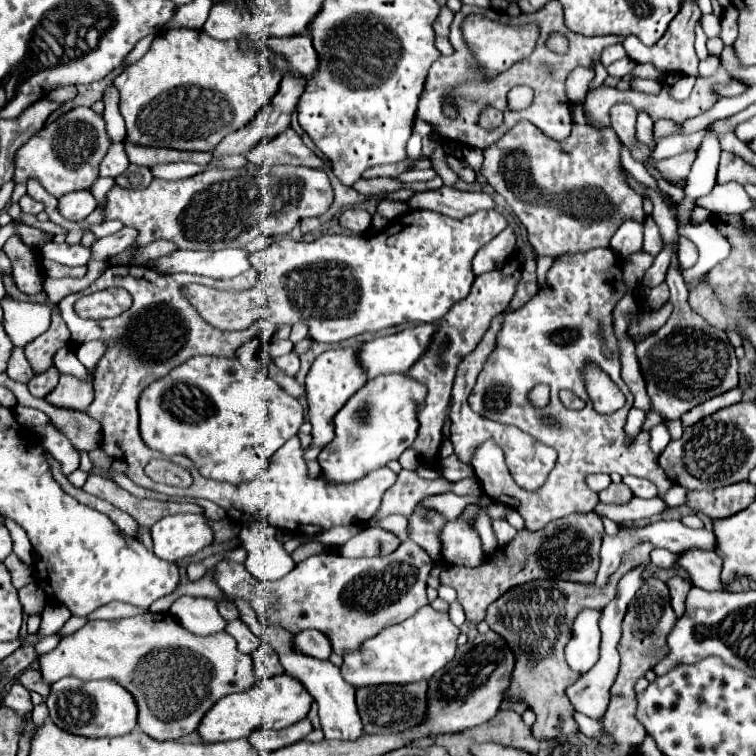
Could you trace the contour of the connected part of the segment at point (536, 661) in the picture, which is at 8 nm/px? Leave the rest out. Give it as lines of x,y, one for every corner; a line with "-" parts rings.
639,542
635,549
625,553
619,570
615,572
615,578
611,578
611,586
605,586
603,590
597,590
597,586
579,586
573,582
539,580
509,590
487,608
485,622
491,630
507,638
507,644
511,646
511,650
515,650
517,656
507,698
511,698
513,702
521,700
535,710
537,722
533,726
533,734
537,740
579,732
573,720
573,706
571,702
567,702
565,696
565,690
579,678
579,674
575,674
567,666
563,656
563,650
571,638
573,620
585,606
605,606
615,596
615,584
619,582
619,578
627,570
631,570
631,566
639,566
639,562
649,562
651,550
651,542

